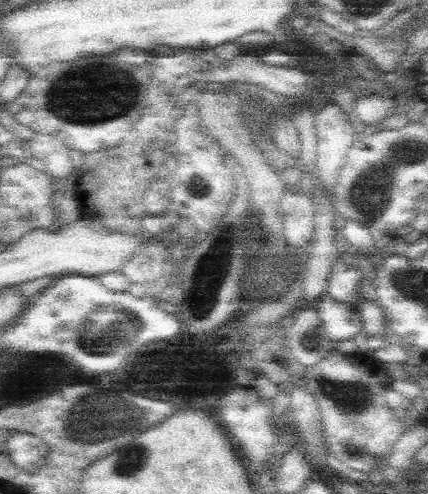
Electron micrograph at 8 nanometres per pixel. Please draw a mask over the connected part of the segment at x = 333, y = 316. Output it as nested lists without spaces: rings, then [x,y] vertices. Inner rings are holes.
[[[328,293],[321,296],[317,307],[323,329],[335,344],[340,340],[353,339],[364,328],[358,309],[336,300]]]

